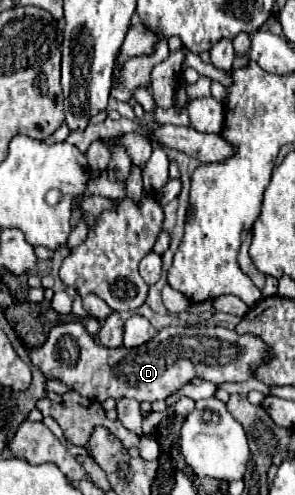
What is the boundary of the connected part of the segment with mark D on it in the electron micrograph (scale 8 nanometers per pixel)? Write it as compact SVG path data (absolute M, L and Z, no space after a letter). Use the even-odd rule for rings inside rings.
M69 322L53 326L45 344L29 350L29 358L45 374L45 378L61 380L83 398L97 402L105 402L107 398L155 402L165 400L171 392L193 378L203 378L213 384L251 380L257 366L269 360L269 346L257 336L237 334L223 326L167 326L149 342L133 350L111 350L105 346L99 348L81 322Z

